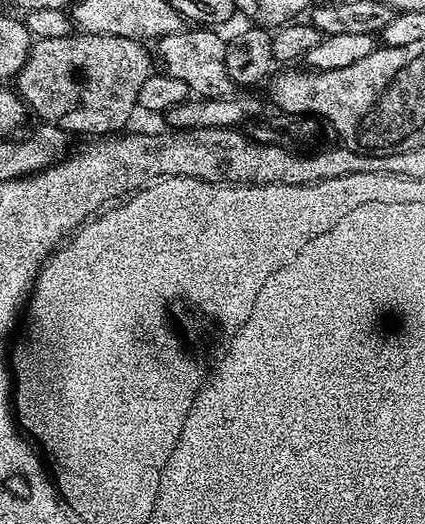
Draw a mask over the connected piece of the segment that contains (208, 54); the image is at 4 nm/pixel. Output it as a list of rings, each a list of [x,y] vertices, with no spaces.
[[[189,26],[186,27],[184,32],[168,34],[168,36],[157,40],[155,44],[155,52],[159,57],[159,64],[163,71],[171,78],[179,78],[183,81],[188,86],[190,93],[197,98],[207,100],[223,98],[224,96],[234,95],[235,92],[233,79],[227,74],[227,66],[225,65],[225,45],[227,40],[224,35],[221,37],[217,32],[220,31],[209,26]]]

